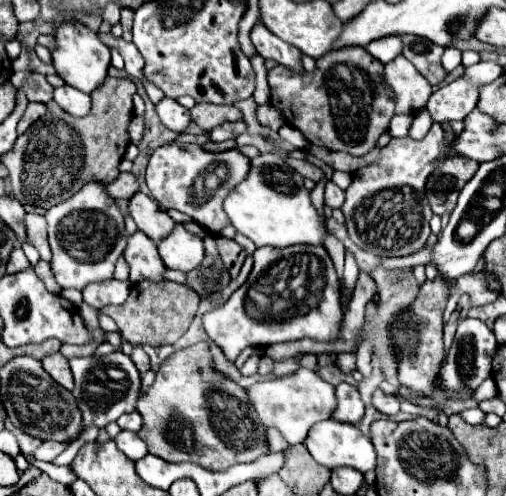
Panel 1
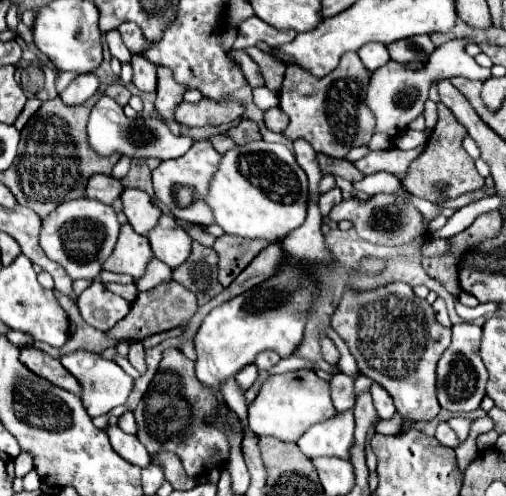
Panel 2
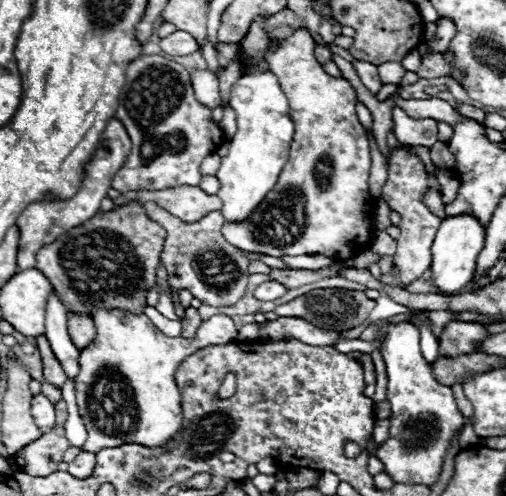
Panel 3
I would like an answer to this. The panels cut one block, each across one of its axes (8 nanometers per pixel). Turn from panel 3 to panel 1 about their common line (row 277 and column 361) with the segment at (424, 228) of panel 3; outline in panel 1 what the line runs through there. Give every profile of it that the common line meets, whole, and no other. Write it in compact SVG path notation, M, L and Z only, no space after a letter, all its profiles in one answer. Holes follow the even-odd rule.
M338 384L336 386L336 410L332 412L332 420L356 424L364 418L364 404L360 400L360 392L356 386Z

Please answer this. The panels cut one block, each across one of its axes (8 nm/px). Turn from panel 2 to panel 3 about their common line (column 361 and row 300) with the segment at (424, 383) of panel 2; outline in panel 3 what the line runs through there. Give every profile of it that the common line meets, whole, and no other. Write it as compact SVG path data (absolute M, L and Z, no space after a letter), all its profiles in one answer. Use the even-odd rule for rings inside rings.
M326 288L326 290L312 290L300 298L294 298L292 302L286 302L282 306L276 306L274 312L278 316L298 316L308 322L312 322L318 328L328 328L328 330L350 330L362 324L372 308L376 306L374 300L368 300L364 292L358 290L338 290L338 288Z

